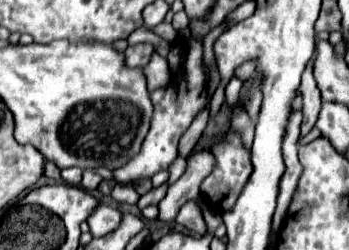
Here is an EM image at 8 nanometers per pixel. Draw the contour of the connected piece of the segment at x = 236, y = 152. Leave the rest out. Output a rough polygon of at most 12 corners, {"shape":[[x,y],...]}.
{"shape":[[228,131],[202,181],[208,205],[226,211],[252,173],[250,153]]}

